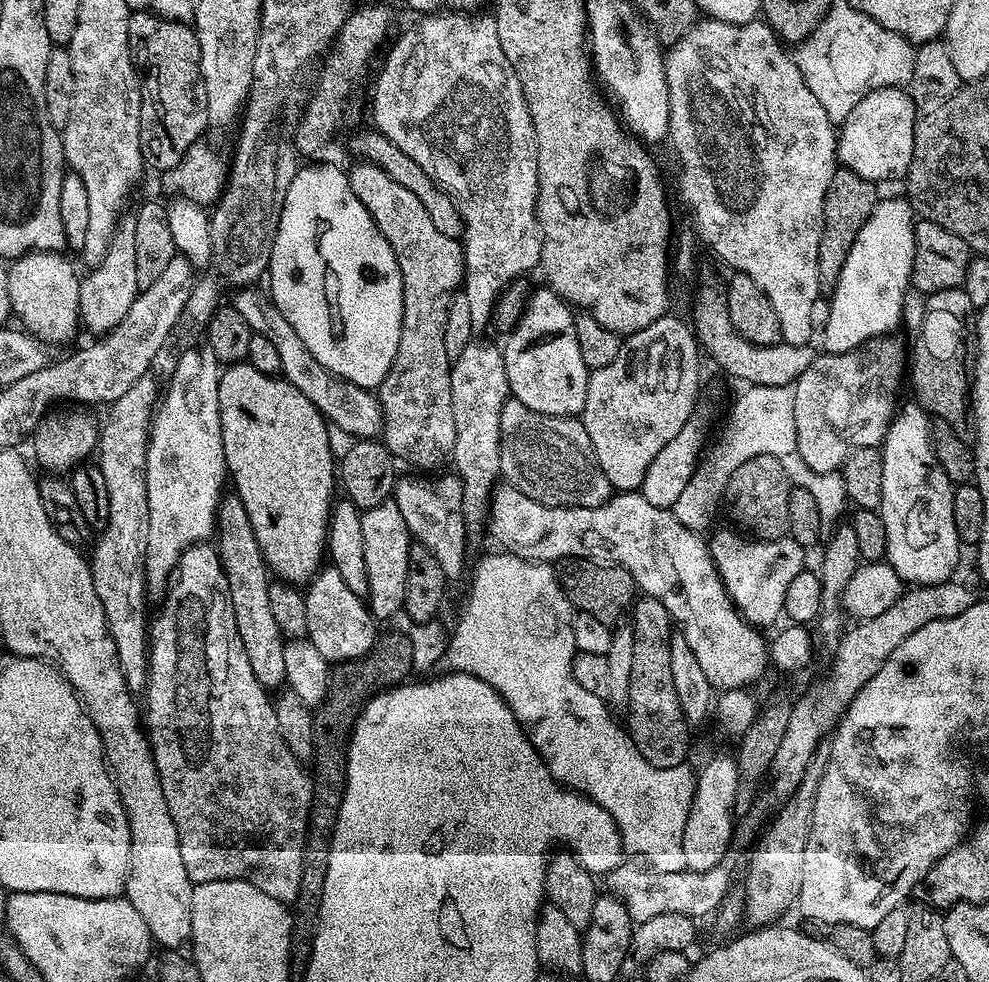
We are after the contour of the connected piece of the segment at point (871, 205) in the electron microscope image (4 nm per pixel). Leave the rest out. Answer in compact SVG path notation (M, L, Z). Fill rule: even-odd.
M837 167L830 190L826 190L822 238L818 242L818 278L821 285L835 285L836 279L842 274L842 266L846 266L846 254L850 254L850 246L854 246L858 230L862 230L866 218L870 218L877 206L876 188L873 181L854 174L846 167Z

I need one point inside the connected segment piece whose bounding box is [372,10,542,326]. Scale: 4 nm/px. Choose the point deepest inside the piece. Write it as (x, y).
(446, 95)

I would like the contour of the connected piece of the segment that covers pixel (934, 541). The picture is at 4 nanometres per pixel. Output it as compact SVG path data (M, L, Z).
M909 402L893 415L882 445L882 502L878 509L886 526L886 562L908 586L943 584L953 579L952 571L960 564L962 545L954 530L953 483L938 466L930 442L930 417L919 404Z

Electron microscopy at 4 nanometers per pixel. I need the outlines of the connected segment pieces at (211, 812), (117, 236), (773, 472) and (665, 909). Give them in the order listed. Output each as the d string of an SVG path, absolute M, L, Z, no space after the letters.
M211 543L194 544L182 554L182 558L178 562L176 571L163 593L164 605L160 608L160 613L155 613L154 619L150 624L150 647L148 649L148 686L146 689L146 697L148 696L148 716L146 712L146 735L152 745L152 757L156 763L158 770L158 778L162 782L162 794L166 794L166 806L170 810L170 818L174 818L174 826L178 826L178 842L182 846L182 862L186 862L186 874L190 874L193 885L201 884L202 882L218 882L219 880L249 880L254 886L258 886L258 890L262 890L262 894L270 894L270 898L280 900L285 906L291 905L298 894L299 886L302 879L303 868L303 852L304 844L308 832L308 811L312 805L312 782L309 773L306 771L305 765L298 758L294 758L294 754L290 754L290 750L286 746L286 742L282 742L282 734L278 734L278 718L272 709L273 701L270 699L269 693L258 682L258 678L254 678L254 670L250 670L250 662L246 658L246 650L242 650L242 638L238 634L238 626L234 622L234 610L232 603L228 597L228 579L224 573L224 568L220 565L220 553Z
M121 215L118 221L116 233L112 235L110 246L106 250L106 258L102 258L100 264L95 265L91 269L92 272L87 277L86 275L80 282L80 319L83 327L93 328L96 334L105 334L112 331L112 328L118 326L123 318L130 311L132 306L141 292L138 286L138 269L134 267L135 251L134 251L134 226L136 225L135 215Z
M756 456L734 470L729 482L725 485L722 504L723 507L728 507L728 516L733 520L731 523L741 533L749 532L752 535L749 537L756 540L778 540L788 530L790 490L792 487L786 470L776 458Z
M728 858L705 872L678 868L676 871L658 873L625 862L607 873L607 891L622 900L633 923L636 924L642 924L664 913L682 913L694 920L700 920L710 913L713 915L727 899L733 870L734 866Z

